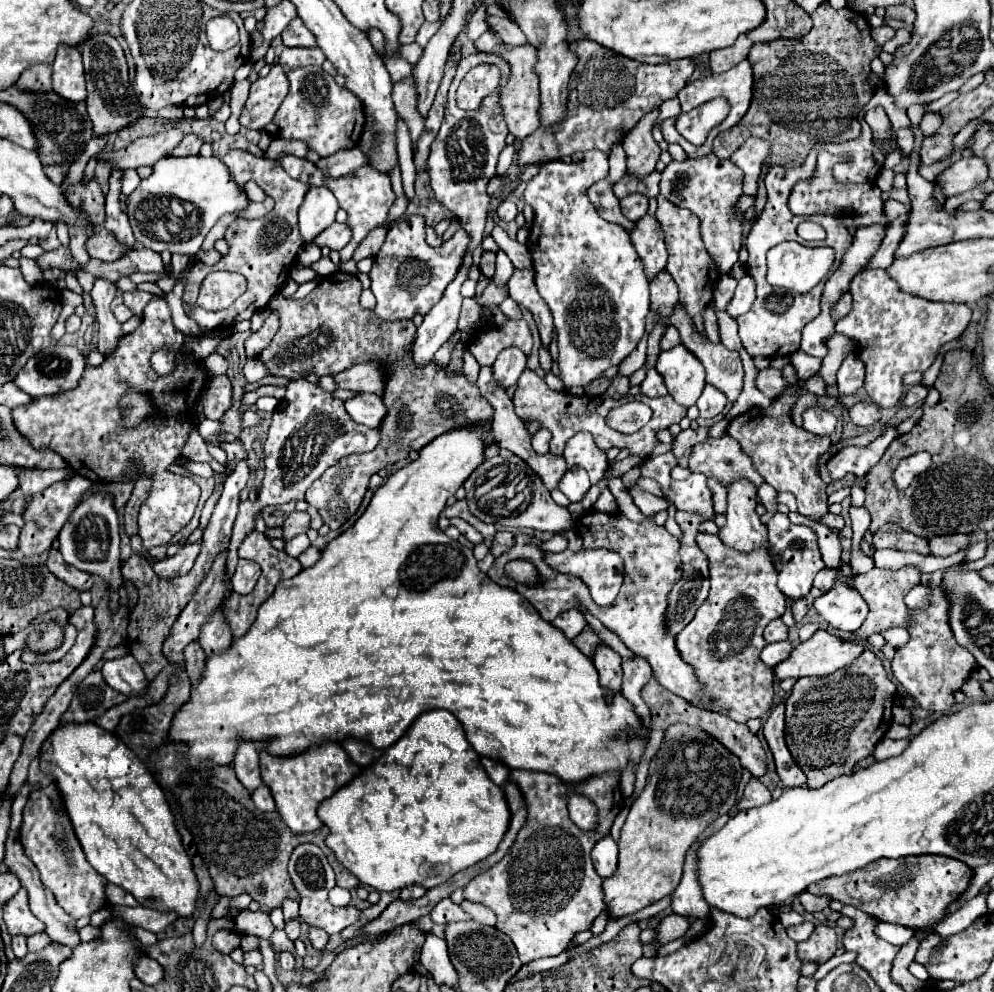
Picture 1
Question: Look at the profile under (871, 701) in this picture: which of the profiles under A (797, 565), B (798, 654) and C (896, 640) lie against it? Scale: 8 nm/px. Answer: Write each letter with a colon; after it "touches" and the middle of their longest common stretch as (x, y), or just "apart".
A: apart
B: touches (835, 670)
C: apart

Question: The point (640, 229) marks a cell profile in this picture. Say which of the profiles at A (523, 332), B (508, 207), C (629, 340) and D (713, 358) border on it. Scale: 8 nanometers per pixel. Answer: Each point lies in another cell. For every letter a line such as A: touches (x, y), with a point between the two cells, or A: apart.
A: apart
B: apart
C: touches (639, 257)
D: apart

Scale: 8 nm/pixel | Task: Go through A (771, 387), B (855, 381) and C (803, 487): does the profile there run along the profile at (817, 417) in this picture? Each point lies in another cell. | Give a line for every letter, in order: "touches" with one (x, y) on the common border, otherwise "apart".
A: apart
B: apart
C: touches (813, 432)

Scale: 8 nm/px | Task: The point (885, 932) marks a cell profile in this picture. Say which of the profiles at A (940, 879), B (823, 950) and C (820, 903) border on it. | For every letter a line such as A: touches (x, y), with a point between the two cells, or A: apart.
A: touches (898, 924)
B: apart
C: apart

